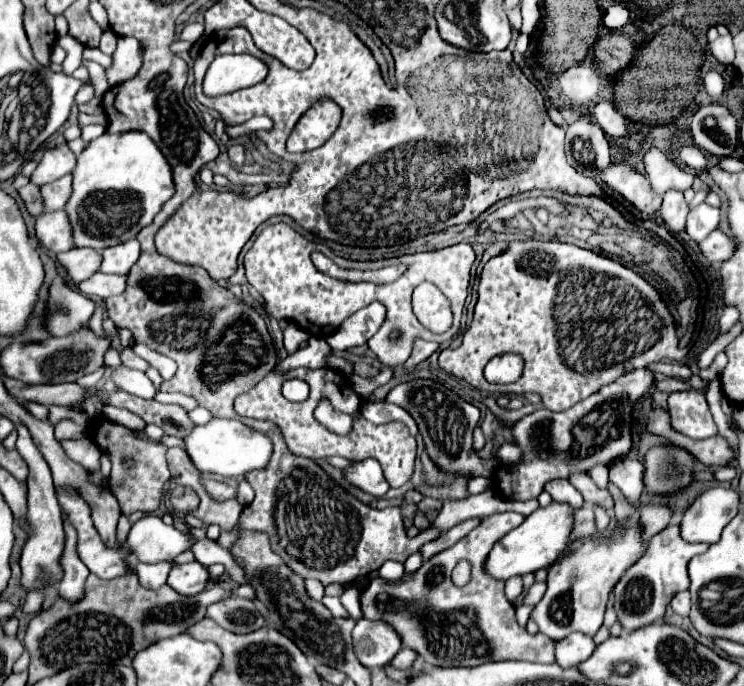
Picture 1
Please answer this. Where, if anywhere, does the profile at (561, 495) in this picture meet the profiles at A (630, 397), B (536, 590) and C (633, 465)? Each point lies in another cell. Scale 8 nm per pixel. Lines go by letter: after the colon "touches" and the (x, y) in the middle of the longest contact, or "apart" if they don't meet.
A: touches (552, 479)
B: apart
C: apart

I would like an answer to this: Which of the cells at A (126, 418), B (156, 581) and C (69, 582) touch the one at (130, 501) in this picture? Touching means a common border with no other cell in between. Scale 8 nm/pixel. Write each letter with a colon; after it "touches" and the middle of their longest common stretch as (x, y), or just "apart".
A: touches (116, 422)
B: apart
C: apart

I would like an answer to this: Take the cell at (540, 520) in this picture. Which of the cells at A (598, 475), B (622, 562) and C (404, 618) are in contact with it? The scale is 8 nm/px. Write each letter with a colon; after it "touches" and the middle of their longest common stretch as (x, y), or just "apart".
A: apart
B: touches (559, 559)
C: touches (493, 547)

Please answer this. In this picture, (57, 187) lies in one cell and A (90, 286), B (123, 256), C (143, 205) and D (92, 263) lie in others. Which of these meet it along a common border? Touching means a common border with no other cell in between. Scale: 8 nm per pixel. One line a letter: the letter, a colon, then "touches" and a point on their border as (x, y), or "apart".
A: apart
B: apart
C: touches (71, 190)
D: apart

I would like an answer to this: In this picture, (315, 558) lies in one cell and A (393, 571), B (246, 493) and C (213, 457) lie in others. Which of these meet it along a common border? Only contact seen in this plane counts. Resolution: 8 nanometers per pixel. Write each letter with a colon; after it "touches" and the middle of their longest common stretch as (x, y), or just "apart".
A: touches (390, 560)
B: touches (252, 489)
C: touches (272, 452)

